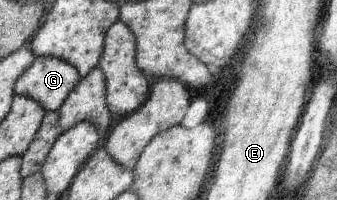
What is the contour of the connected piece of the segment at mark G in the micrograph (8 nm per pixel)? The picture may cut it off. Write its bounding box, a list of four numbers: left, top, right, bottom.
[16,57,82,111]

